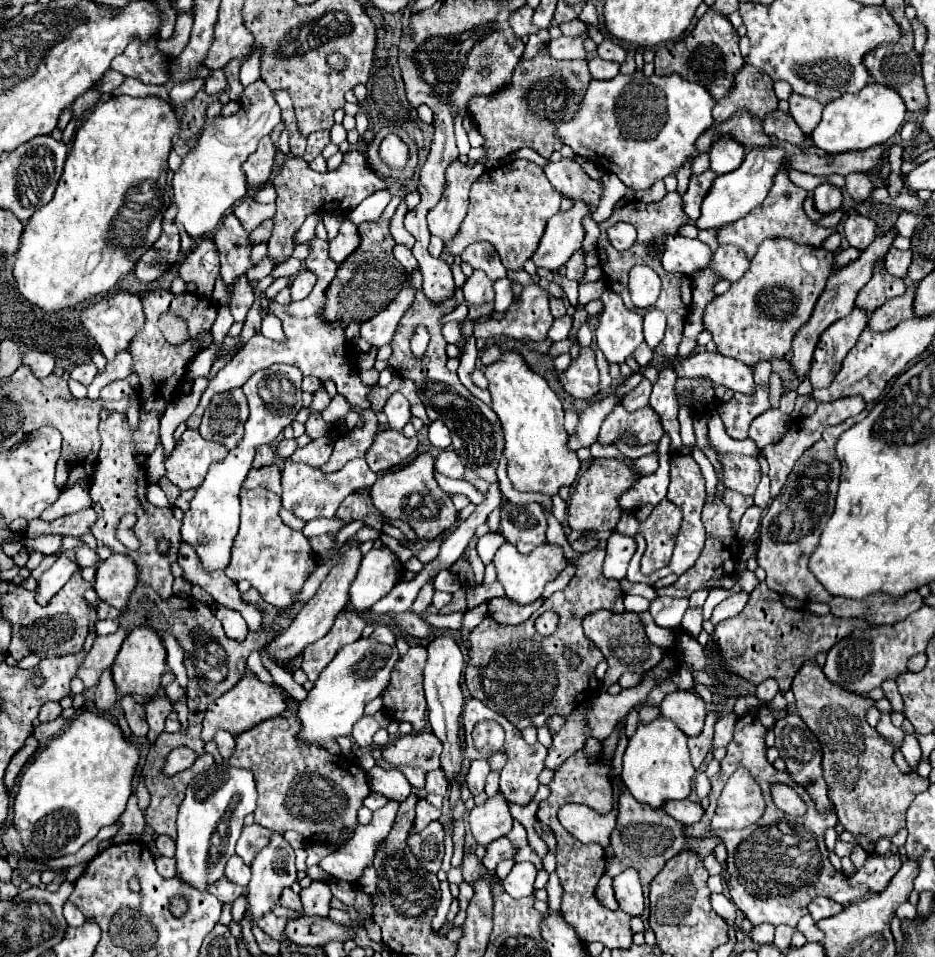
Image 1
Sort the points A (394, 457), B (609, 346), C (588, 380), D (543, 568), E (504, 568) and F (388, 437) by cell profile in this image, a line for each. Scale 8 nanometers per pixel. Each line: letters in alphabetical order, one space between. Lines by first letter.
A F
B
C
D E

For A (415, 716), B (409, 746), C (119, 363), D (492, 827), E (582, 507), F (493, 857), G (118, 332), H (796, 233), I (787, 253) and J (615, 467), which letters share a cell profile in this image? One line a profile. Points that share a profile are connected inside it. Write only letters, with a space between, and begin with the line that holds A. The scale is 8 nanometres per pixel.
A
B
C
D
E J
F
G
H
I

